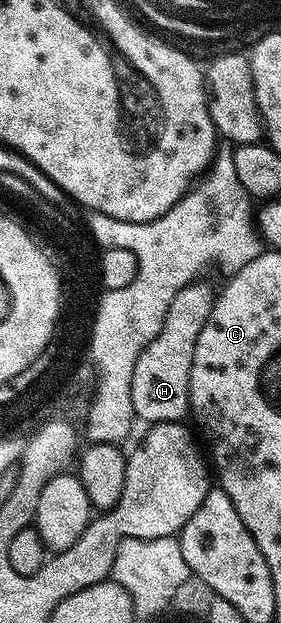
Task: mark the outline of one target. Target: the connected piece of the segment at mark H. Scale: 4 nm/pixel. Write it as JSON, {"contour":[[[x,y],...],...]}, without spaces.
{"contour":[[[205,280],[195,281],[183,288],[183,292],[171,300],[171,308],[167,308],[159,336],[143,348],[135,364],[135,376],[131,376],[131,400],[134,415],[140,421],[142,418],[145,424],[180,422],[186,417],[195,340],[199,340],[199,332],[203,332],[203,324],[207,324],[207,316],[211,316],[214,297],[215,290]]]}

